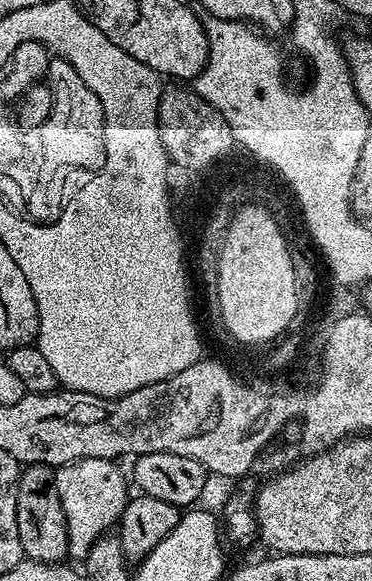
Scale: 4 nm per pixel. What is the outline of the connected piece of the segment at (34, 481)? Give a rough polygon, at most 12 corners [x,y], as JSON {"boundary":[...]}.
{"boundary":[[55,469],[20,474],[16,523],[24,555],[61,563],[66,513]]}

